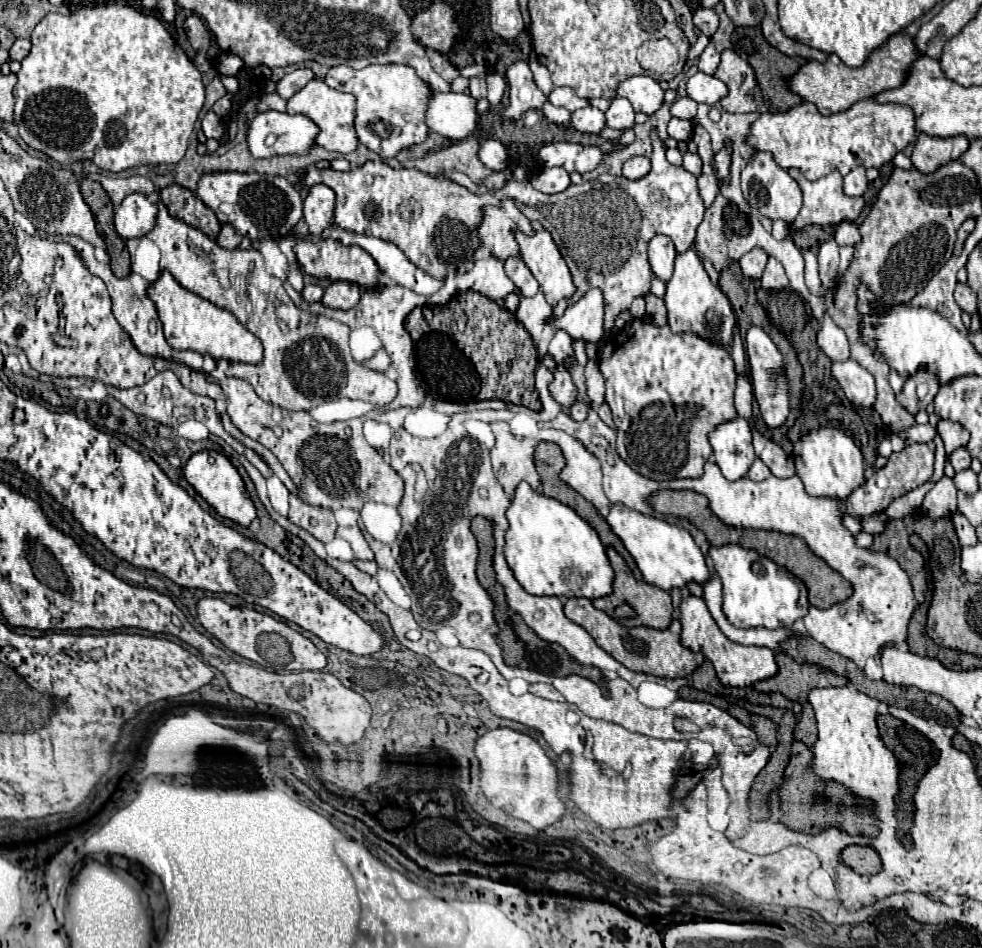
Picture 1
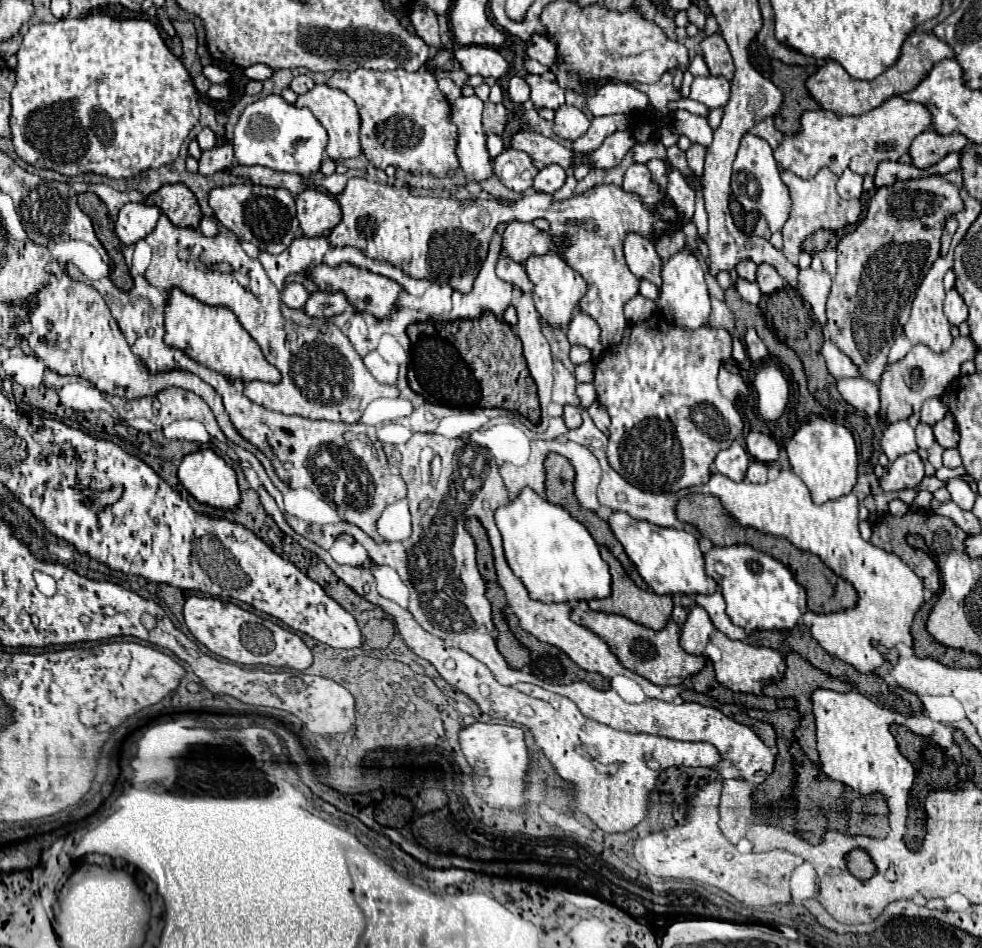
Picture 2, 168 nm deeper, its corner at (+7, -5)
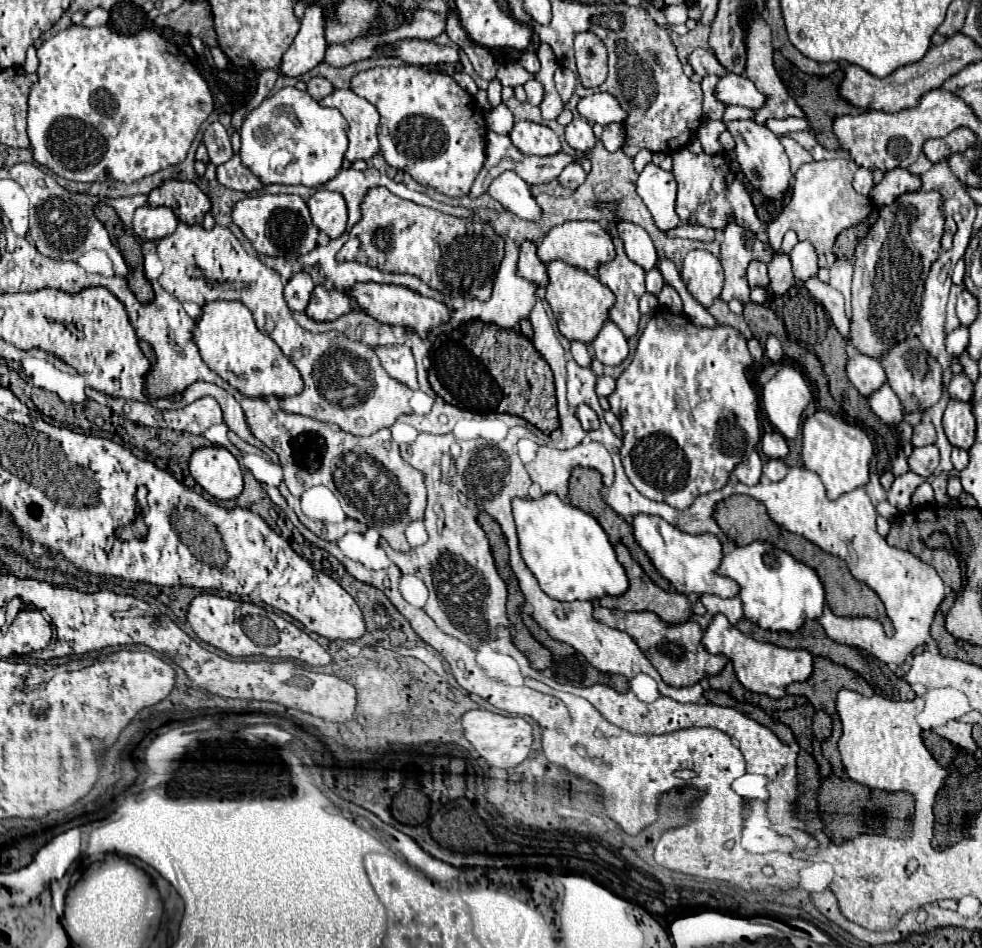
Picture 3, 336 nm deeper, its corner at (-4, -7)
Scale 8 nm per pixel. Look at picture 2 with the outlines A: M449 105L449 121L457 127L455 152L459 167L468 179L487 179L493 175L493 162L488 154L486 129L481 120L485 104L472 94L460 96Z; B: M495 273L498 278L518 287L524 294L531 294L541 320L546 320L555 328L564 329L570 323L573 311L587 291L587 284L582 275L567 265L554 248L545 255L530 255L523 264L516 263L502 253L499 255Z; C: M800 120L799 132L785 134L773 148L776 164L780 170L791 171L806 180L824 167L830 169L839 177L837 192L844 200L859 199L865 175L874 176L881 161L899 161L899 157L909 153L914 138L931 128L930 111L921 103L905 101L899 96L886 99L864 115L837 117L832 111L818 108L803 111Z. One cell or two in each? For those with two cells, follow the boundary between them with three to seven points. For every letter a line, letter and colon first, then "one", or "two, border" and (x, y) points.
A: one
B: two, border (523, 264), (525, 273), (532, 284), (532, 294)
C: two, border (862, 177), (848, 167), (839, 178)

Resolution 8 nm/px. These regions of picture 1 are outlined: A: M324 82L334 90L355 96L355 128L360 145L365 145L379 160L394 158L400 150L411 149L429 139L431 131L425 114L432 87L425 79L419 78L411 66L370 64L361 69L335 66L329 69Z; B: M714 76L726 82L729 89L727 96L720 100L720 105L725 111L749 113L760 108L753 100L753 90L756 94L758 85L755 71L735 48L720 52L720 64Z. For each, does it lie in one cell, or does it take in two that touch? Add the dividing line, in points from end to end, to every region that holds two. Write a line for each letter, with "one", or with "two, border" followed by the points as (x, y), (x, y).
A: one
B: one

